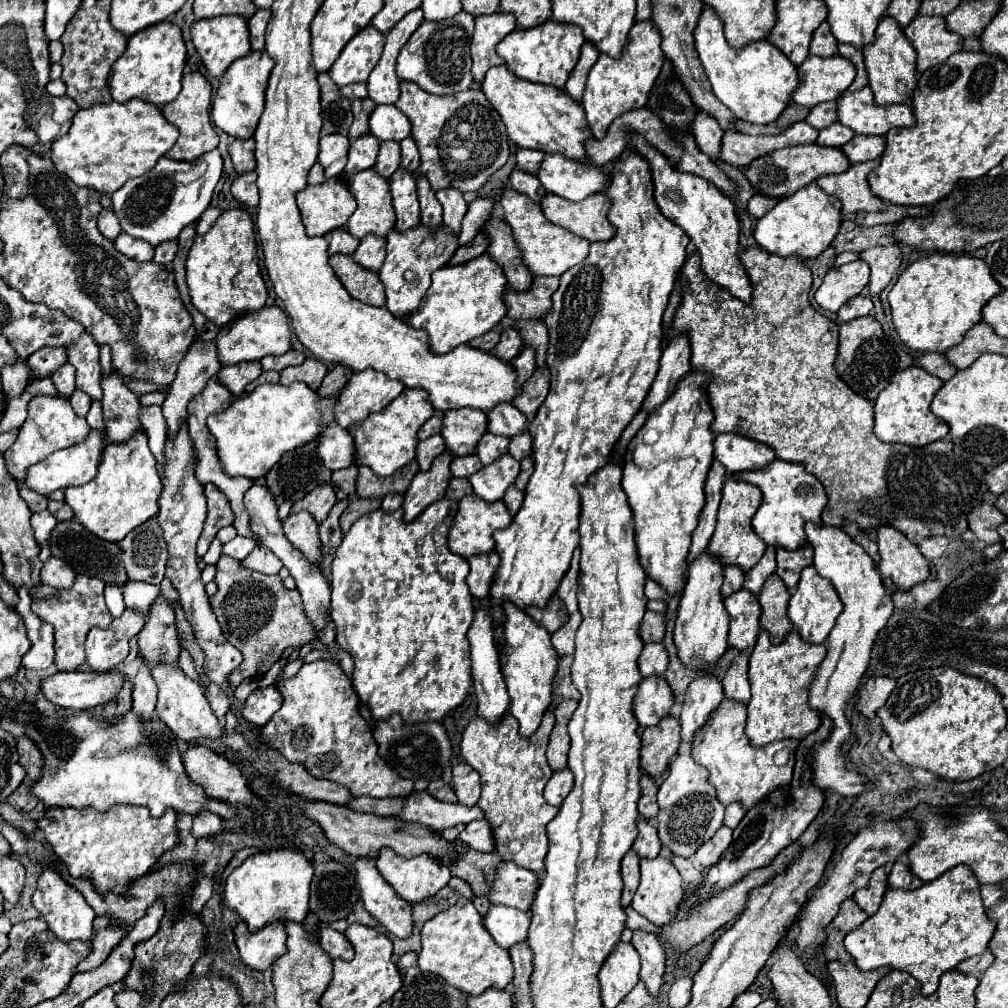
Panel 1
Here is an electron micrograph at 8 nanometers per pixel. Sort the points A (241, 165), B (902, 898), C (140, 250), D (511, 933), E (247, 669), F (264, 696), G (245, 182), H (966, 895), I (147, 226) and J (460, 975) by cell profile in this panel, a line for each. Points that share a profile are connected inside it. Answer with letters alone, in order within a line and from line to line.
A
B H
C
D
E
F
G
I
J

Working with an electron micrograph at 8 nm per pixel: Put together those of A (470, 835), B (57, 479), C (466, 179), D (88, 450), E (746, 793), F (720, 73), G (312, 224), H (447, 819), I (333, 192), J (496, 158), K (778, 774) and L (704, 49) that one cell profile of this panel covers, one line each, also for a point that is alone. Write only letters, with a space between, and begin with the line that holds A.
A
B D
C J
E K
F L
G I
H

